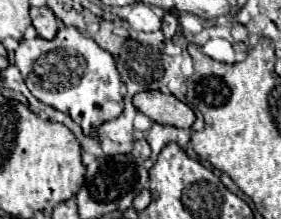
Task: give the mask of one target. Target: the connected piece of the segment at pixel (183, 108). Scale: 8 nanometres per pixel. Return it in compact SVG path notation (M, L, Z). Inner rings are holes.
M147 90L147 92L135 94L133 104L139 112L143 112L145 116L149 116L153 122L159 122L159 124L191 128L191 124L195 122L195 112L173 94Z

